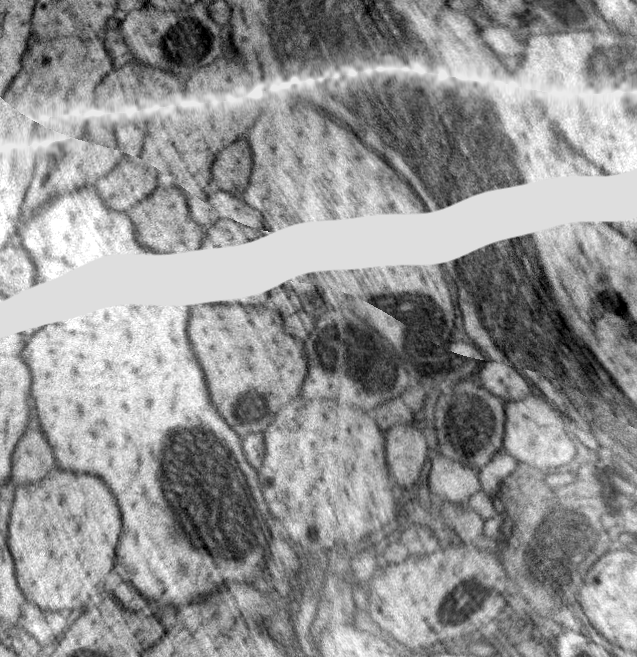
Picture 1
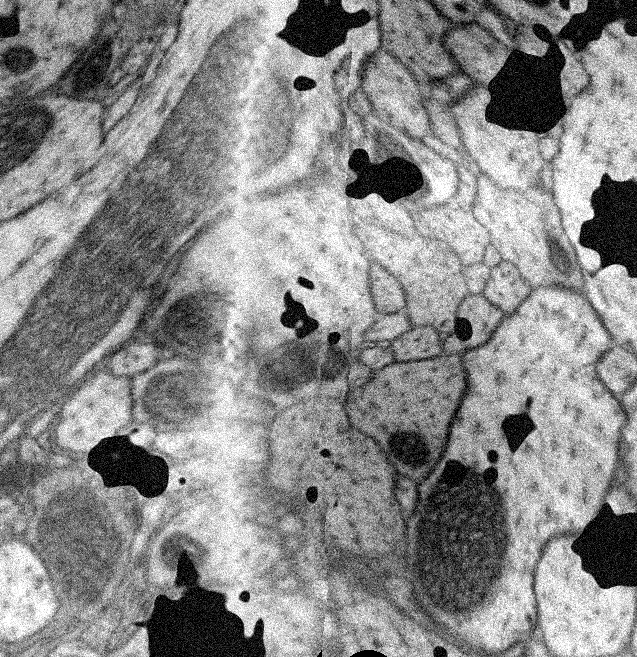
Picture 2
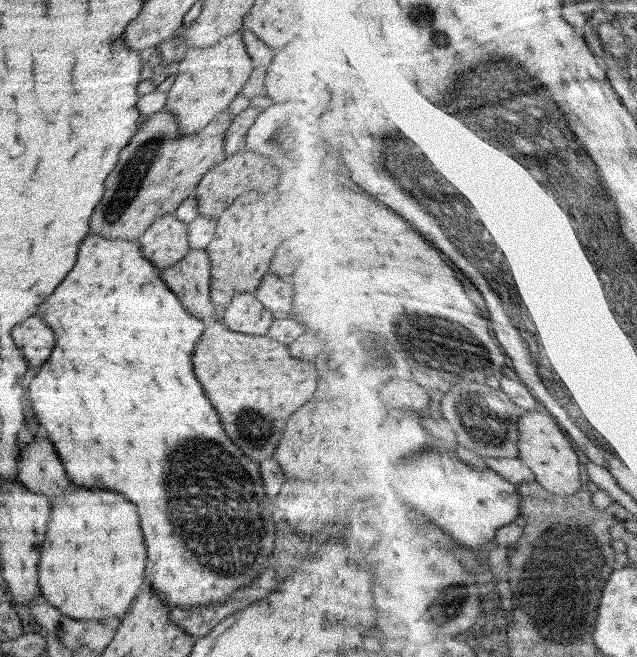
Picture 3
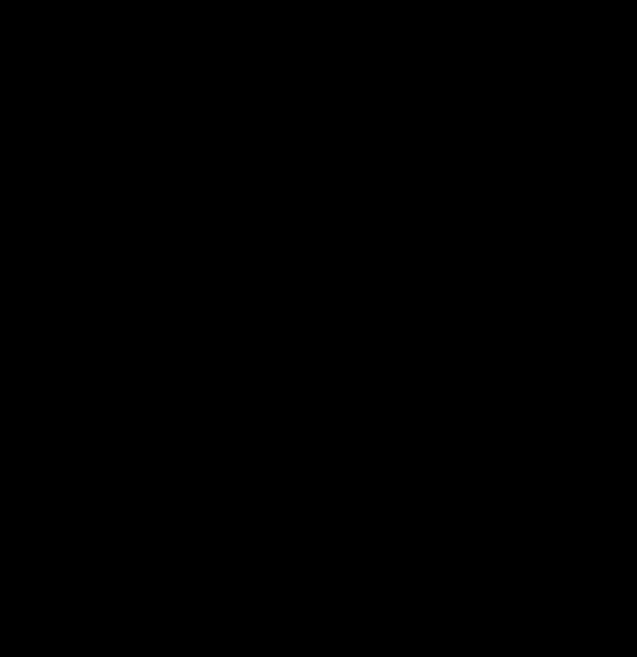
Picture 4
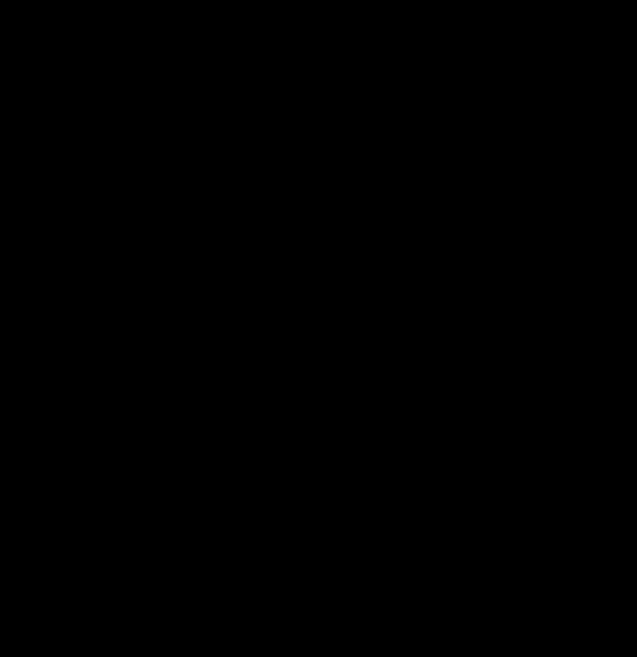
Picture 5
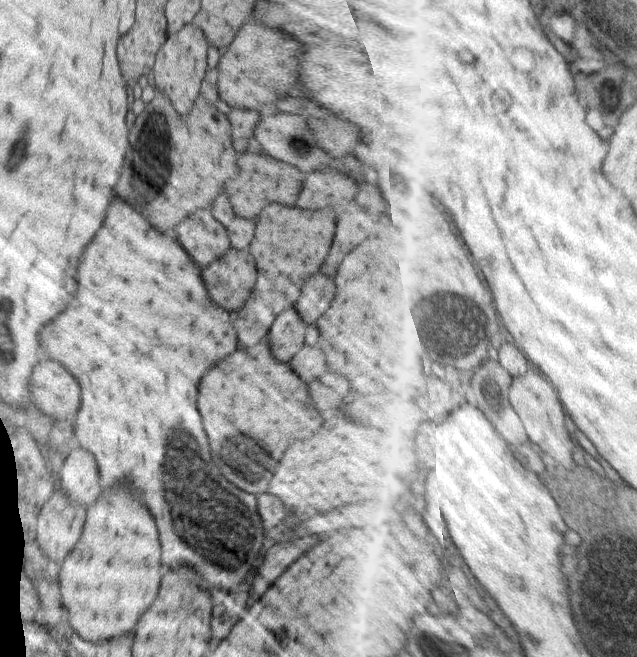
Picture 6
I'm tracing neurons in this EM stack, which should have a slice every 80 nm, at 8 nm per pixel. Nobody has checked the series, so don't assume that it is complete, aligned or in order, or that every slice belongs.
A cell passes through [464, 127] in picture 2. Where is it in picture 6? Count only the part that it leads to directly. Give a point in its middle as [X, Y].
[179, 67]

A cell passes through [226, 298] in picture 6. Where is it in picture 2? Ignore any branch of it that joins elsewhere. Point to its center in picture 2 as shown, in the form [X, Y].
[477, 320]

